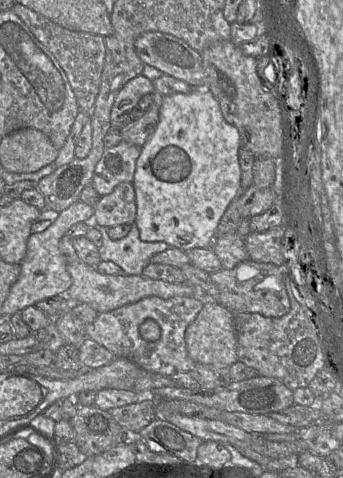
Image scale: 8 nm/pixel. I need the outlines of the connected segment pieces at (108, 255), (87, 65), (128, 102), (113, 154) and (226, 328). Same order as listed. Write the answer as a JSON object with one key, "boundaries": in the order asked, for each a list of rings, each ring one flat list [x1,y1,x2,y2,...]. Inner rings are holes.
{"boundaries":[[[136,223,131,225,126,237,118,240,109,237,109,228,95,226,103,238,102,246,99,248,101,260,116,263,126,275,141,275,152,256,170,247,165,242,142,241]],[[15,3,12,11,54,55,64,70,81,111,91,113,98,95,105,61,105,37,66,29,28,7]],[[140,74,129,80,117,94,110,113,111,127,122,114,133,109,146,94,155,92,153,82]],[[125,141,111,148,104,147,92,179,100,197,110,194,121,183,133,183,141,148]],[[218,303,204,304,194,321,187,327,185,341,188,354,196,364,230,367,238,361,234,313]]]}

